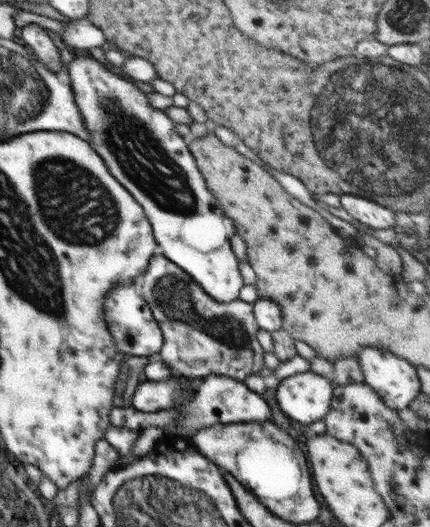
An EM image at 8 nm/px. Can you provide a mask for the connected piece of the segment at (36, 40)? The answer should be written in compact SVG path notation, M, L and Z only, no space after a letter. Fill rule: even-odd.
M30 23L19 30L18 36L24 40L25 46L36 60L39 60L48 70L60 74L64 65L63 57L50 38L50 32L37 23Z

